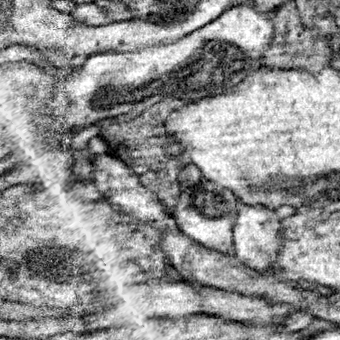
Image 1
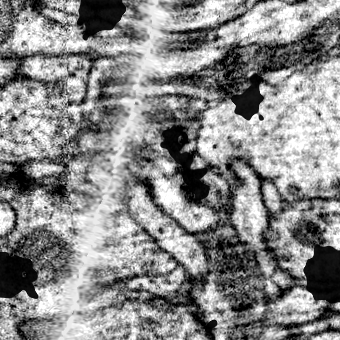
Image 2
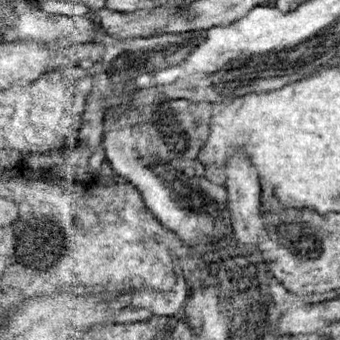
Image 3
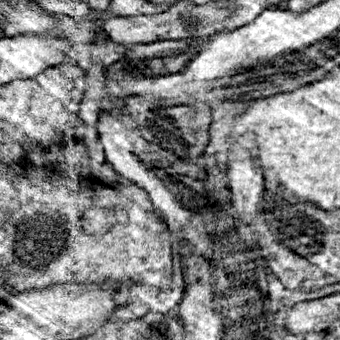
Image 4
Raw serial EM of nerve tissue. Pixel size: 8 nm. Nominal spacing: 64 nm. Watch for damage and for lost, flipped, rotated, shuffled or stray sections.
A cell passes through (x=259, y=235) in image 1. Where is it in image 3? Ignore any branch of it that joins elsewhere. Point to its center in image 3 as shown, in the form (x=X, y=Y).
(x=243, y=182)

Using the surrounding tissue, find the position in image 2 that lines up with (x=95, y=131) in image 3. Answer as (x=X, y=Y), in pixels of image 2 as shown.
(x=92, y=139)

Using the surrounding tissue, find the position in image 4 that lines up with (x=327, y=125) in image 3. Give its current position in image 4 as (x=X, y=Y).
(x=335, y=126)

